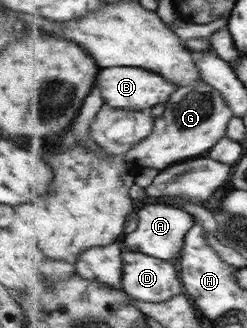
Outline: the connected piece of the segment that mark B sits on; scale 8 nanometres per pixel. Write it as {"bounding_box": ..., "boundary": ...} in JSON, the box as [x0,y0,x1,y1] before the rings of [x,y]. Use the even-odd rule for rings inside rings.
{"bounding_box":[97,67,179,111],"boundary":[[[139,67],[101,68],[97,77],[98,87],[104,104],[125,110],[148,111],[158,103],[166,104],[173,93],[179,88],[173,81],[162,74]]]}

